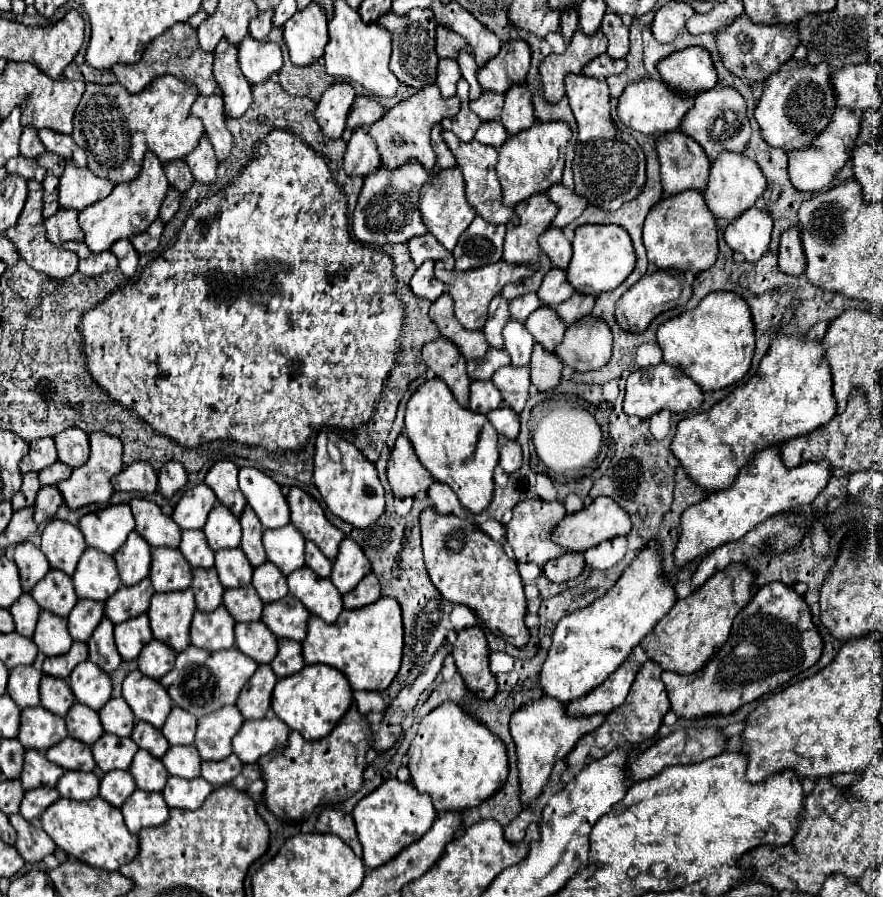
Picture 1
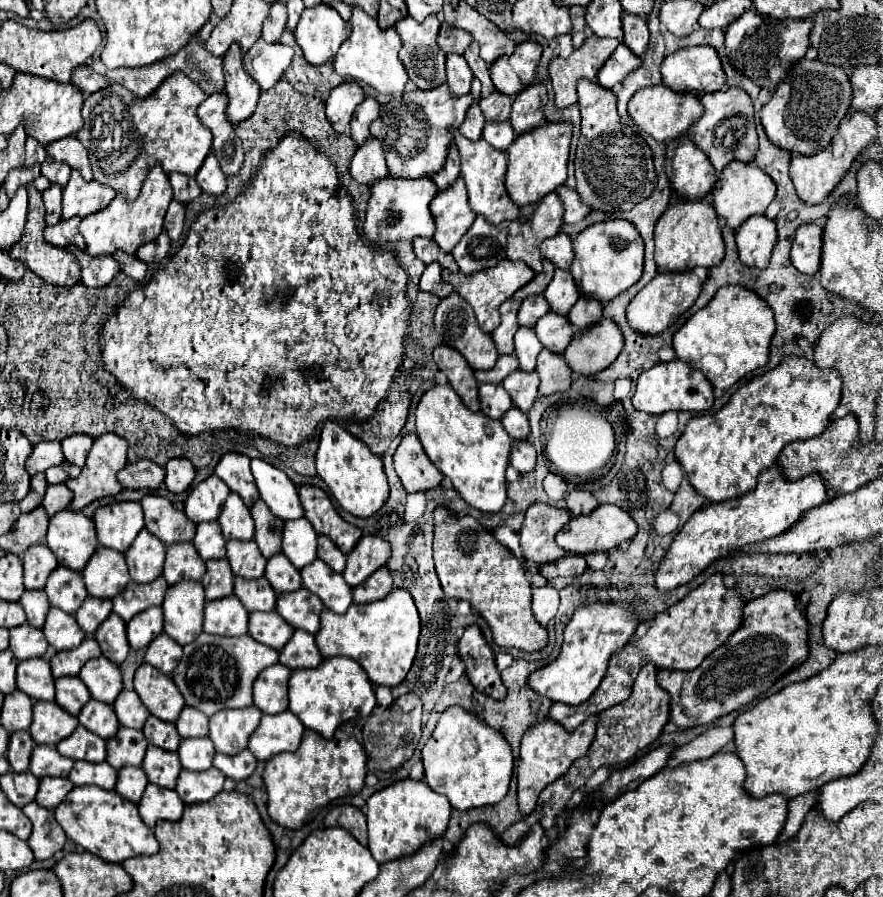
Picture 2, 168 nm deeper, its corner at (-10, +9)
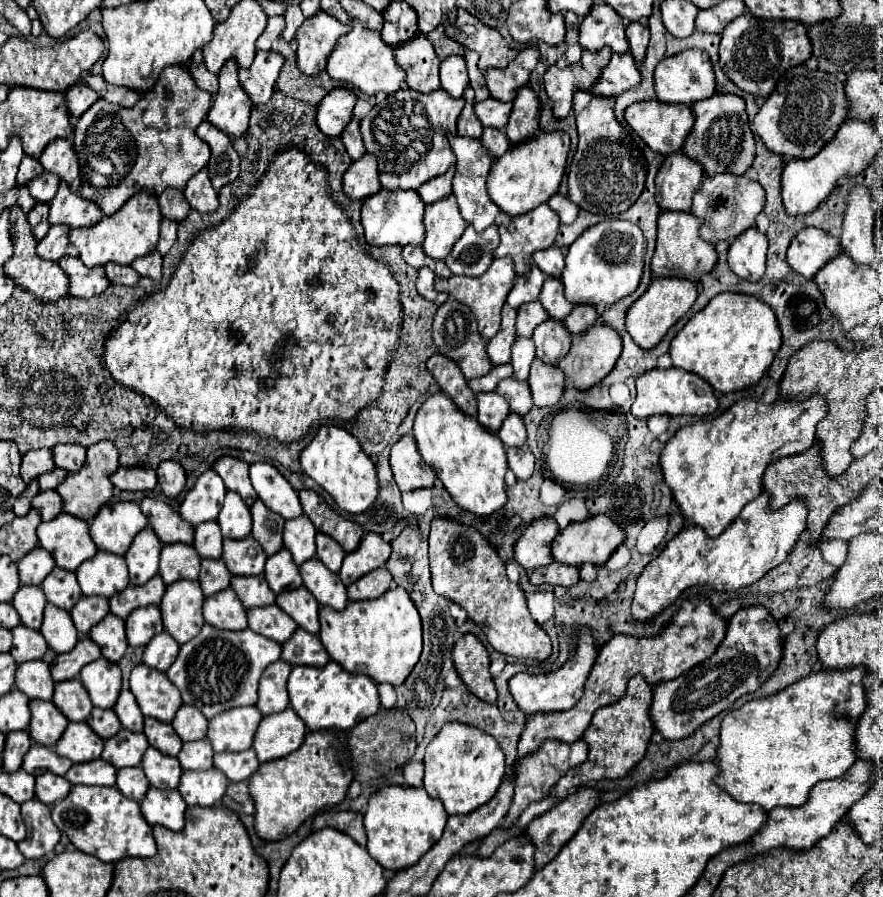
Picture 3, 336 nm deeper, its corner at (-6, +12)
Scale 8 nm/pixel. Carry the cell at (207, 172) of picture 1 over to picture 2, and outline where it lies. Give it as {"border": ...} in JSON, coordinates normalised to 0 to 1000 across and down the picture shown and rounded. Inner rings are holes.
{"border":[[[240,172],[231,178],[229,187],[224,190],[222,203],[227,212],[238,219],[249,219],[256,212],[256,196],[251,196],[251,190],[247,187],[247,181],[242,178]]]}

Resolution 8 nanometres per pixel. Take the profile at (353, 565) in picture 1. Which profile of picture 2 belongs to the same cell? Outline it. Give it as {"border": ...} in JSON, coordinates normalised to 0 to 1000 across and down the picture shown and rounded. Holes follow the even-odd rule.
{"border":[[[412,598],[394,618],[394,629],[390,635],[390,647],[401,656],[410,651],[421,638],[437,631],[442,622],[442,606],[428,598]]]}

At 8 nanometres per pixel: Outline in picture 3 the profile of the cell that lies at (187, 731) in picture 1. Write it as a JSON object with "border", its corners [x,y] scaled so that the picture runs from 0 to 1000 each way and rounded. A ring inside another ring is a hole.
{"border":[[[206,786],[195,804],[195,810],[199,813],[206,826],[222,826],[233,822],[236,802],[229,799],[229,795],[220,790],[220,786]]]}

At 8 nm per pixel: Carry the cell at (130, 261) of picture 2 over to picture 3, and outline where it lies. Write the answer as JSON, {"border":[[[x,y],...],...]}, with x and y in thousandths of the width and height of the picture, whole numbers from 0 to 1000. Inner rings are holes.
{"border":[[[122,295],[118,298],[120,307],[131,318],[154,318],[159,307],[147,295]]]}

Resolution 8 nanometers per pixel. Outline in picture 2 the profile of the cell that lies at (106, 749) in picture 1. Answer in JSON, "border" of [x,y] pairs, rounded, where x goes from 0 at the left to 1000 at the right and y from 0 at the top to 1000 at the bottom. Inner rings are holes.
{"border":[[[136,812],[129,823],[120,827],[120,849],[136,858],[140,854],[159,854],[165,841],[165,823],[161,821],[161,814],[147,814],[147,812]]]}

